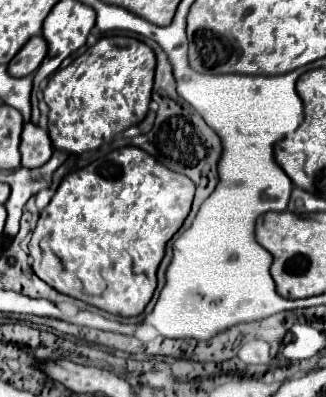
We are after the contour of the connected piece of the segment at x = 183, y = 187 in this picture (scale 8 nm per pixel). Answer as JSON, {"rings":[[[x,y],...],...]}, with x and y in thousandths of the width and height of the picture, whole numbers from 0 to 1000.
{"rings":[[[387,368],[387,373],[362,373],[337,388],[325,388],[319,398],[301,398],[294,408],[282,408],[276,418],[239,428],[239,433],[221,433],[209,443],[190,448],[172,489],[160,494],[153,514],[123,534],[123,549],[117,549],[117,564],[110,574],[98,579],[98,599],[92,599],[92,615],[86,615],[86,635],[98,645],[98,680],[104,690],[135,705],[141,715],[153,715],[166,730],[202,741],[202,746],[221,746],[221,751],[239,751],[276,771],[294,771],[307,781],[325,781],[337,791],[362,791],[362,796],[423,796],[442,786],[448,766],[460,761],[472,730],[479,730],[479,680],[485,680],[485,665],[491,655],[503,650],[503,625],[509,625],[509,610],[546,584],[546,574],[558,569],[558,559],[571,554],[577,534],[583,534],[583,519],[589,519],[589,504],[595,504],[595,458],[589,453],[571,453],[571,443],[546,438],[546,433],[528,433],[521,423],[485,413],[460,388],[448,388],[442,378],[417,373],[417,368]]]}

